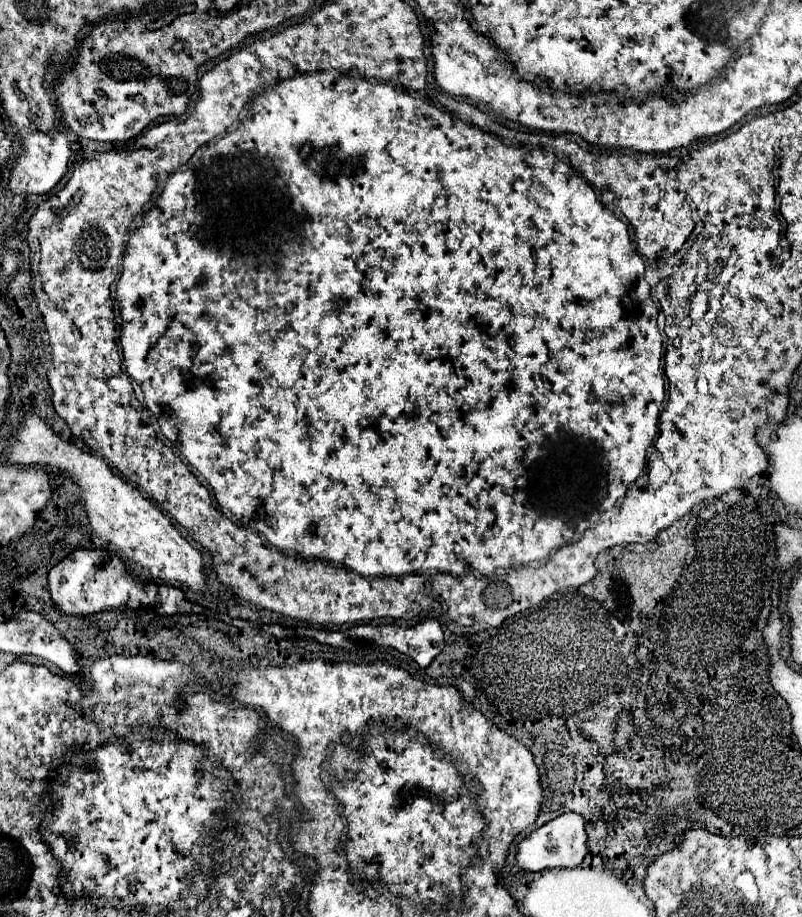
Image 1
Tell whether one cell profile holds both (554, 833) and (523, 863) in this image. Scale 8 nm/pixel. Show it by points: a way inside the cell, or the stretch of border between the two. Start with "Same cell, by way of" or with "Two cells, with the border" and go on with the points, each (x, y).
Same cell, by way of (554, 827), (545, 829)

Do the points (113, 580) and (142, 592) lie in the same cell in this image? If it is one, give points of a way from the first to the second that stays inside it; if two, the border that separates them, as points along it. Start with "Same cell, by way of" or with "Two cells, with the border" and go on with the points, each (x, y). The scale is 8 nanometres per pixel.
Same cell, by way of (114, 588), (134, 587)

